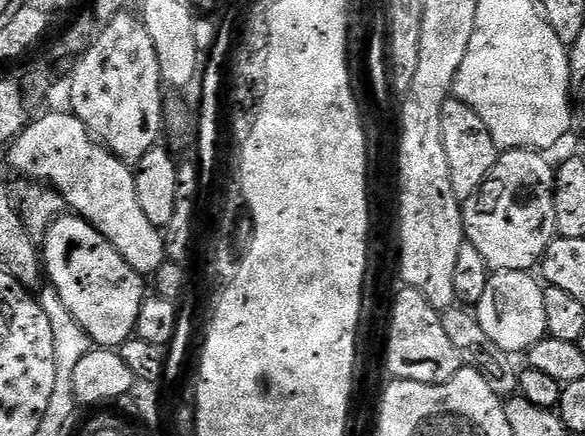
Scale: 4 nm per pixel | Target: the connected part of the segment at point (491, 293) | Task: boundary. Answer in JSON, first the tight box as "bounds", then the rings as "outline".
{"bounds":[475,271,547,354],"outline":[[[497,271],[490,276],[487,287],[477,300],[475,312],[479,327],[490,337],[491,343],[504,353],[524,354],[535,343],[546,337],[547,315],[543,308],[545,294],[542,282],[532,272]]]}

